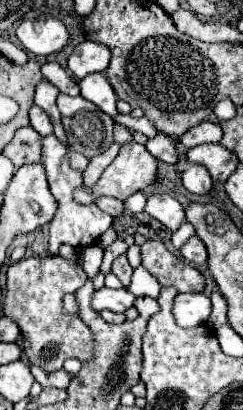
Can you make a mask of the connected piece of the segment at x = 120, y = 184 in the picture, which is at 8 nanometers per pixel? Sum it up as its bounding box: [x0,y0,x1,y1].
[75,142,157,204]

